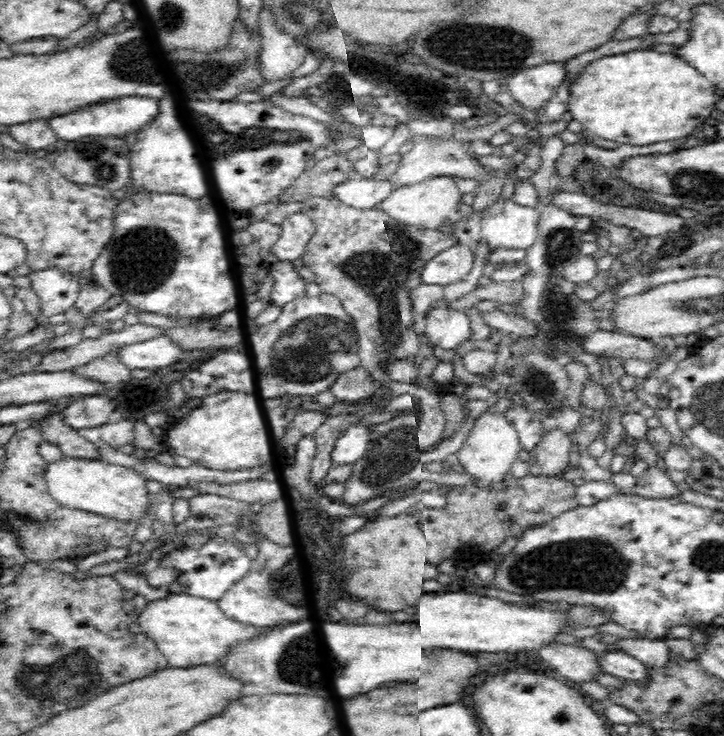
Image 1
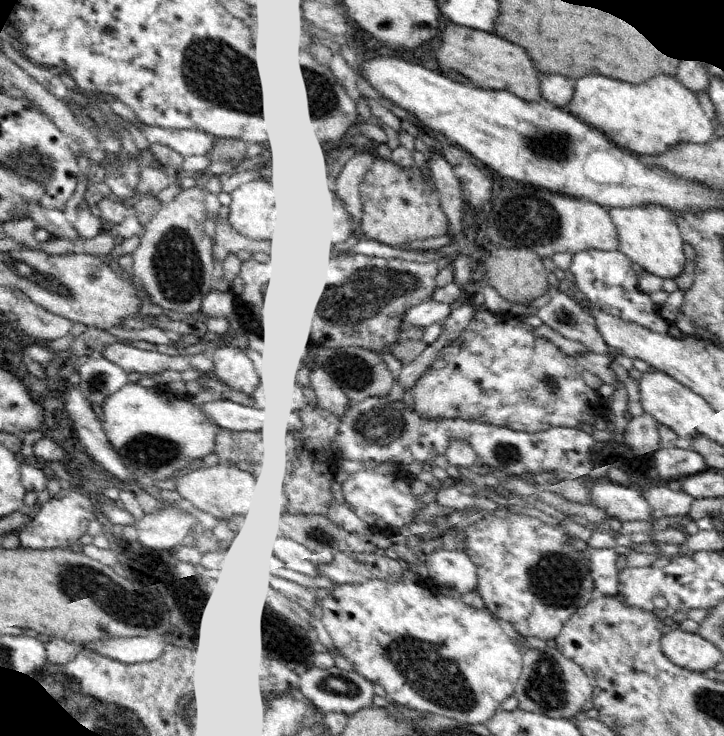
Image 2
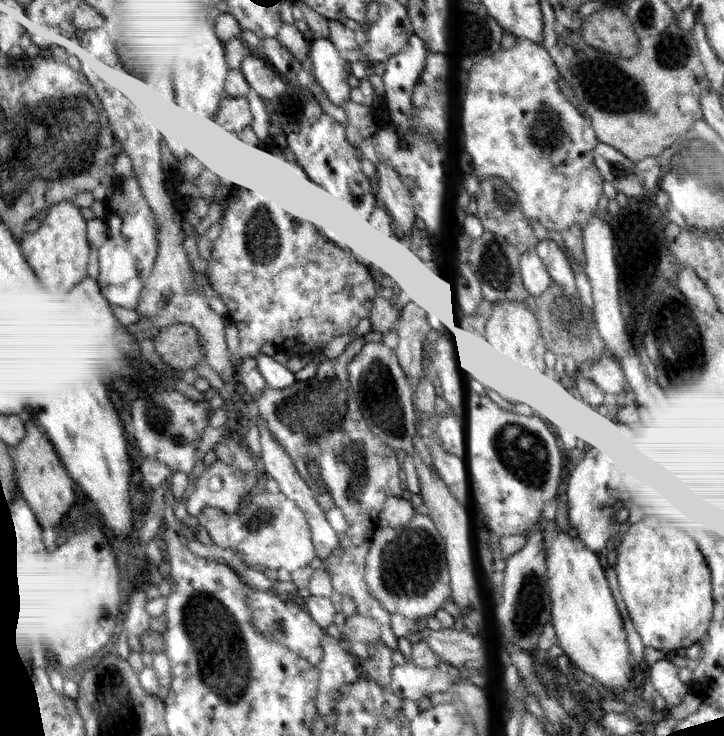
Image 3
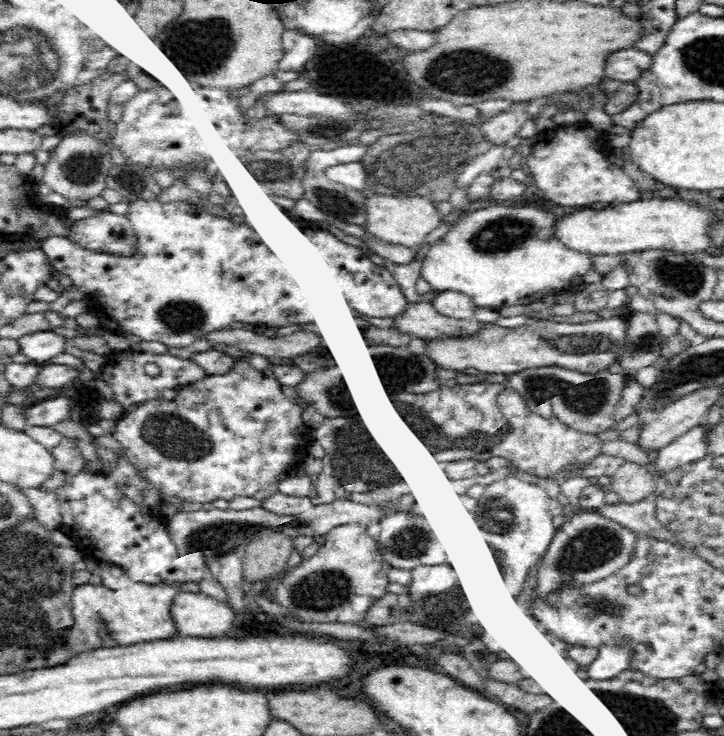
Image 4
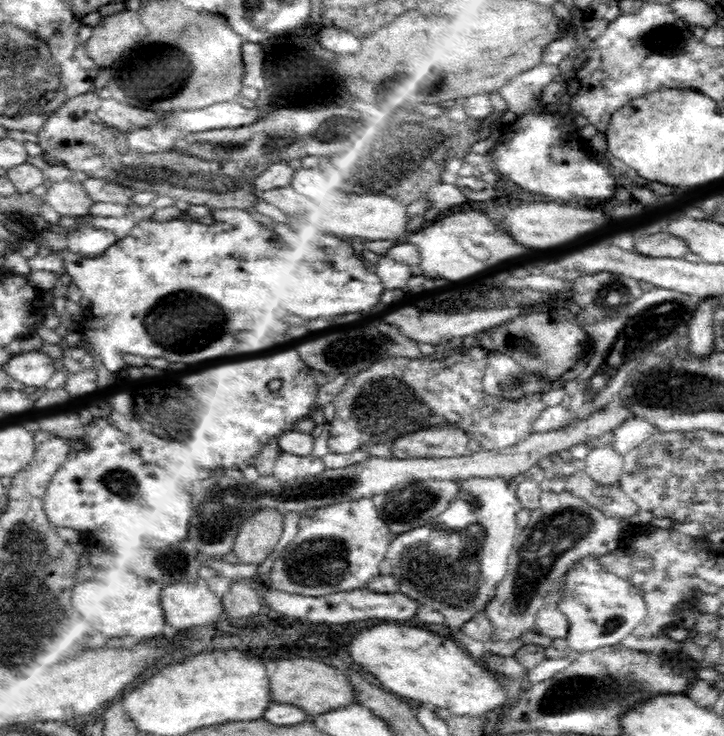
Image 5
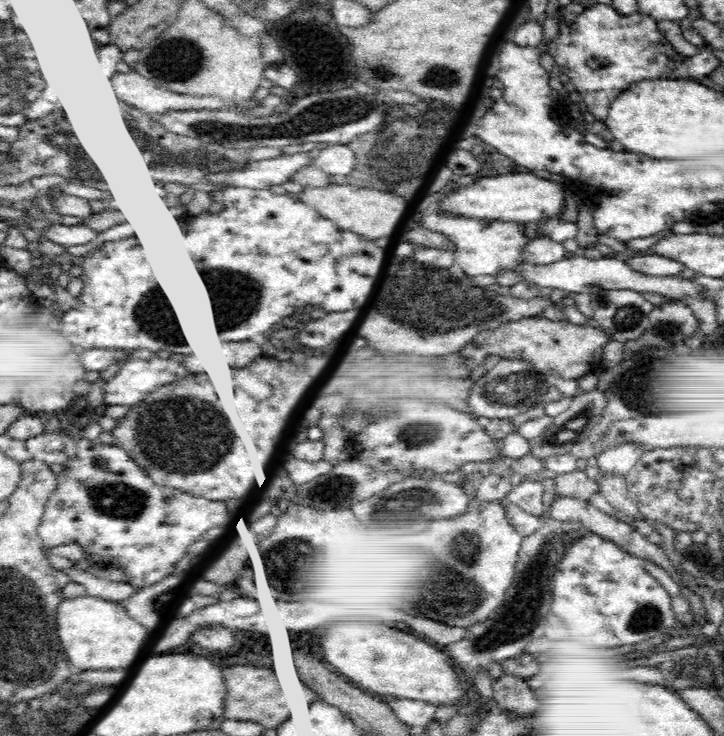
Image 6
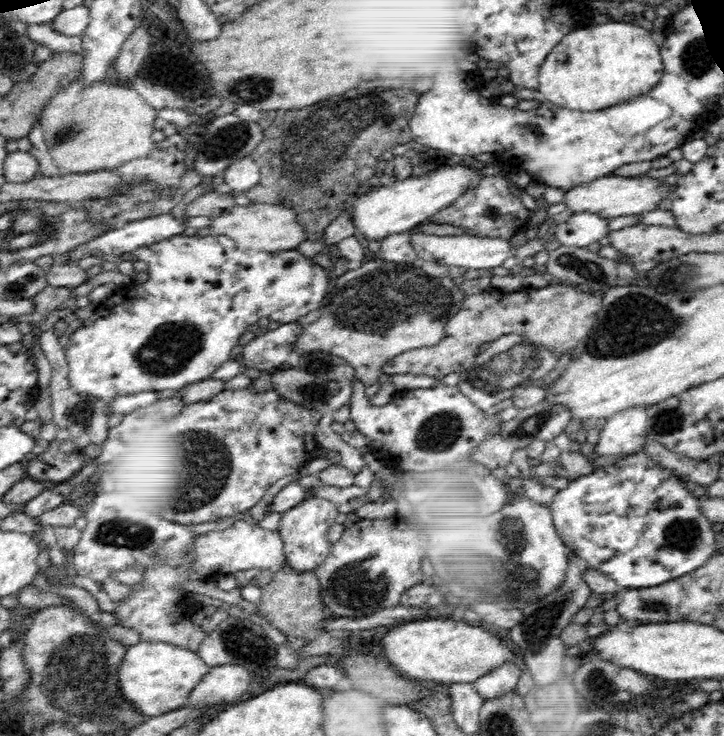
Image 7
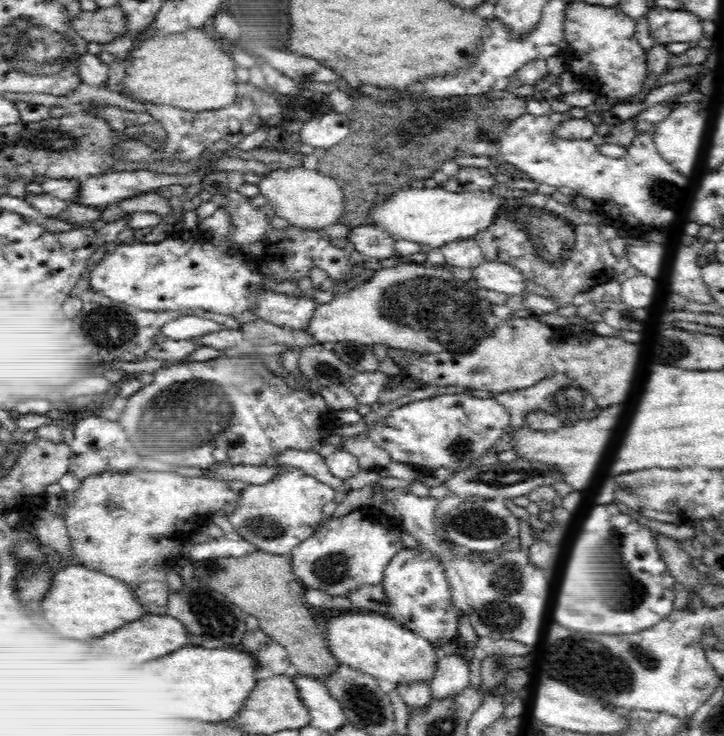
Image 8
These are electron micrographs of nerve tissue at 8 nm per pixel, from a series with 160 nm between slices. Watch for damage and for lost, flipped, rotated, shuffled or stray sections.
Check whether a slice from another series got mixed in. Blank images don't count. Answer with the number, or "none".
none

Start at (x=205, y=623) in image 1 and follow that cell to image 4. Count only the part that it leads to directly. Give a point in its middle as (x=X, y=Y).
(x=133, y=613)

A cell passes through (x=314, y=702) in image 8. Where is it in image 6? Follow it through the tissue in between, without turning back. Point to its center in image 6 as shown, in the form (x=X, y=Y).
(x=329, y=729)

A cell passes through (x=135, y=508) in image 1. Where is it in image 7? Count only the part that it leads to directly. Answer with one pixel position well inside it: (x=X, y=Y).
(x=0, y=564)

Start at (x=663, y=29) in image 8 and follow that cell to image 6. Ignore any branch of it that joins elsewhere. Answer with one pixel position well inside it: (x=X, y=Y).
(x=666, y=7)

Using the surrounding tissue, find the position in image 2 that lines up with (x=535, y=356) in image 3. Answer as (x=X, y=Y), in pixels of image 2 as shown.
(x=212, y=500)

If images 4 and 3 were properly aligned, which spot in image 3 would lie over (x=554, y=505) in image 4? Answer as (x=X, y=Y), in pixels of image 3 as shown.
(x=294, y=570)

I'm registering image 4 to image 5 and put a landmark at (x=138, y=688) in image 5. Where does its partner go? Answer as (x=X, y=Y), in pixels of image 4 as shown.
(x=130, y=697)

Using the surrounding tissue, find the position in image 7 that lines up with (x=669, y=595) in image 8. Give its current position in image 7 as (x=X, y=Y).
(x=713, y=520)

